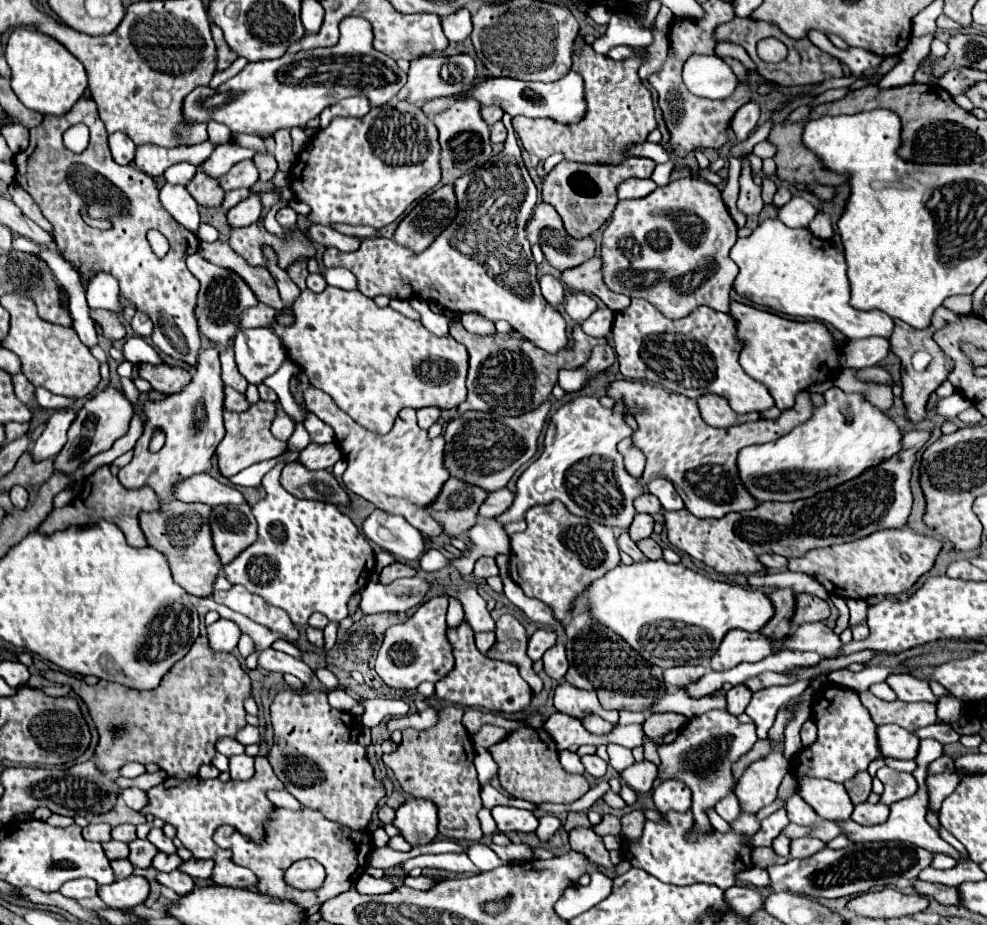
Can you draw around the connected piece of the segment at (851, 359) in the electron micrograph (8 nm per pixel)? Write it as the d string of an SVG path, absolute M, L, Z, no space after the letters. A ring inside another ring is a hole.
M872 336L866 340L852 340L842 350L842 364L844 368L866 368L876 366L890 350L890 340Z

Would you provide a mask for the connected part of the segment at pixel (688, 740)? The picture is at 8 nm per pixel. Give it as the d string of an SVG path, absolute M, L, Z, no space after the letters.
M710 710L698 718L688 720L688 724L678 732L676 740L670 744L658 744L658 778L660 780L680 780L692 790L692 816L694 816L694 834L706 836L712 830L708 820L708 810L712 810L724 796L736 792L736 782L732 778L732 764L746 754L754 742L756 726L752 722L742 724L736 716Z

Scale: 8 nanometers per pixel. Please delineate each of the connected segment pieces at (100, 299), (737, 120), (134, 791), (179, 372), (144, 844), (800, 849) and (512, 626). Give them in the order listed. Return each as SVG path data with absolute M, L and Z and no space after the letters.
M98 274L86 290L86 300L90 308L104 308L122 312L120 296L118 296L118 282L110 274Z
M750 100L738 108L738 112L732 118L732 130L738 138L738 142L746 142L750 138L750 134L758 126L758 118L760 118L760 108L754 100Z
M126 788L126 790L120 790L118 798L124 800L126 806L130 806L132 810L138 810L138 806L142 806L142 802L146 802L144 790L138 790L138 788Z
M140 364L138 366L138 376L144 378L144 380L148 380L150 386L156 392L164 394L164 396L180 392L192 380L192 376L190 376L188 370L174 368L174 366L166 366L166 364L162 364L162 366Z
M134 840L128 846L130 846L128 860L136 868L148 868L148 866L152 866L152 858L158 854L158 848L150 840Z
M810 836L798 838L798 840L792 840L790 842L790 856L792 858L808 858L808 856L820 852L824 846L826 844L820 842L818 838L810 838Z
M500 616L500 620L496 622L496 644L488 656L518 666L520 676L538 694L542 690L542 680L532 670L532 660L526 656L526 644L528 636L522 624L514 616Z

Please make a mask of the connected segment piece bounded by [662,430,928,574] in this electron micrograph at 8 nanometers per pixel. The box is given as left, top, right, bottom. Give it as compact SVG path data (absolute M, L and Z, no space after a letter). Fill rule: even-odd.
M912 430L902 436L902 450L878 466L868 468L854 482L844 482L832 490L820 492L798 502L764 502L754 510L730 512L724 518L696 518L690 510L664 510L668 540L678 550L704 562L720 574L754 574L766 572L758 560L760 554L772 552L786 558L798 558L812 548L844 544L866 538L880 530L904 528L912 510L910 470L916 452L924 448L928 432Z

